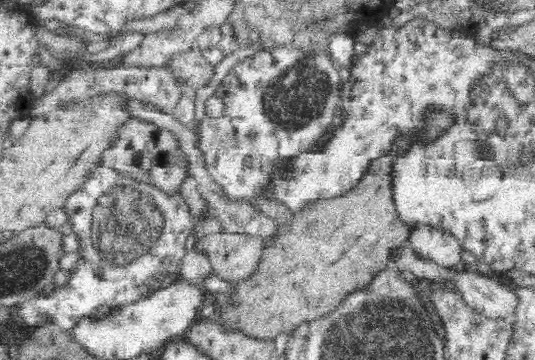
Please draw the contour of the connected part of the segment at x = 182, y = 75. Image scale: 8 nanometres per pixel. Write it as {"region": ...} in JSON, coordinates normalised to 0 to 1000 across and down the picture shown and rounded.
{"region":[[[376,142],[368,147],[357,144],[346,156],[335,156],[331,167],[320,167],[316,178],[308,178],[308,189],[316,194],[329,219],[338,231],[357,239],[363,250],[383,244],[394,217],[402,211],[402,189],[391,167],[372,156]]]}

